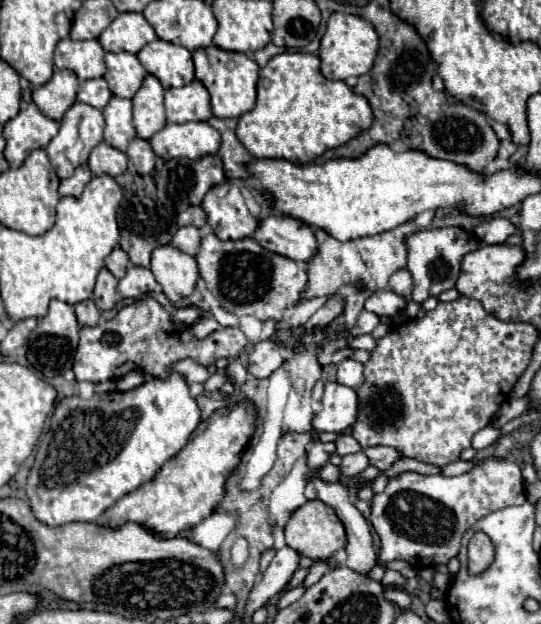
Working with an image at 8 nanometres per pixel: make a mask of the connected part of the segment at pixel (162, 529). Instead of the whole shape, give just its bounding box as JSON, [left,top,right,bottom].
[107,400,257,538]

